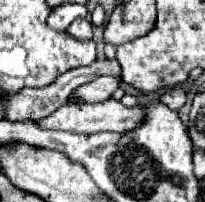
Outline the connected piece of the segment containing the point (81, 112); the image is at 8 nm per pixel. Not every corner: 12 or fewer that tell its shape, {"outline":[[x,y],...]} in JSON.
{"outline":[[109,98],[63,104],[35,120],[39,128],[75,134],[127,132],[141,106]]}

